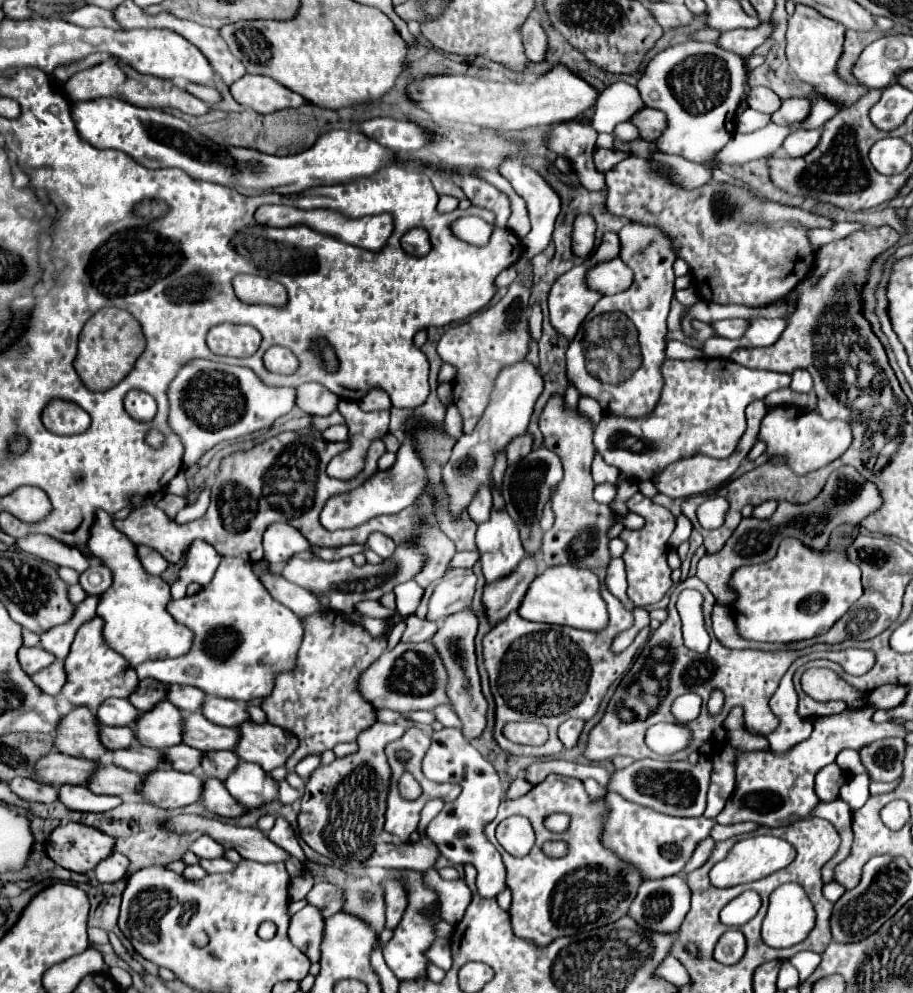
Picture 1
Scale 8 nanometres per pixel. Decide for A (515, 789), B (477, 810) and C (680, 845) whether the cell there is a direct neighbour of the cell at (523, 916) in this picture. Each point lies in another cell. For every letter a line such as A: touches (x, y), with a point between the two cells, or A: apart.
A: touches (518, 796)
B: touches (494, 845)
C: touches (612, 849)

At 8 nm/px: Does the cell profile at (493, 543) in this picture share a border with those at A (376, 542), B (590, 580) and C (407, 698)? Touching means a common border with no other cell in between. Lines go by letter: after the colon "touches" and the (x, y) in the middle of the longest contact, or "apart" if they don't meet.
A: apart
B: apart
C: apart

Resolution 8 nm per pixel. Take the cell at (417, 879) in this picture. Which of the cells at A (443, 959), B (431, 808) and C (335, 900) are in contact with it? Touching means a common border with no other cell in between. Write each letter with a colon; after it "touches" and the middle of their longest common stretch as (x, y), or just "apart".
A: touches (428, 949)
B: apart
C: apart

